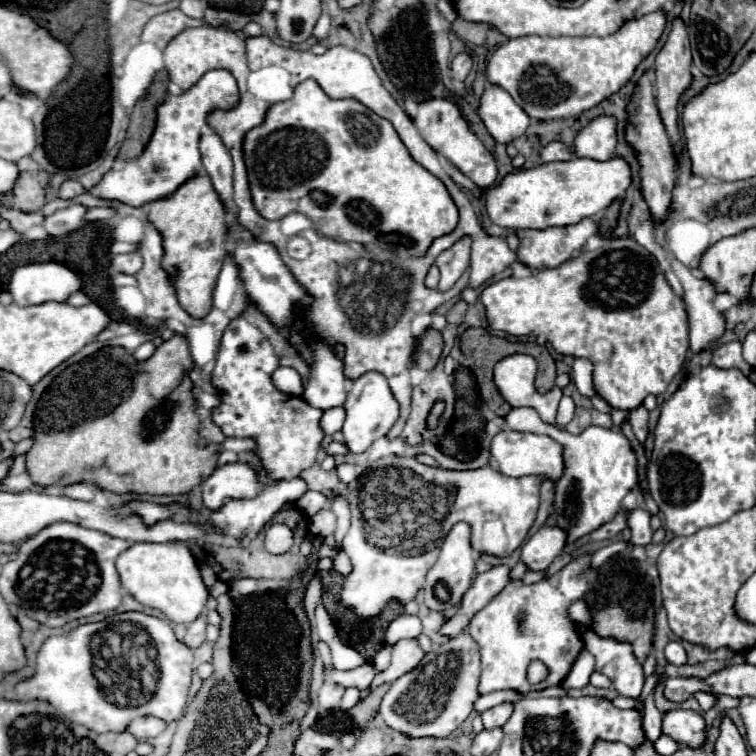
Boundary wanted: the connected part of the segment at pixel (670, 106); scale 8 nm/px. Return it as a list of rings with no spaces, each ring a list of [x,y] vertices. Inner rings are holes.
[[[678,19],[672,25],[670,37],[666,41],[666,45],[662,47],[662,51],[656,57],[656,71],[654,71],[654,91],[656,91],[656,107],[660,111],[662,123],[668,131],[668,137],[672,141],[672,145],[680,143],[680,131],[678,131],[678,99],[682,97],[682,93],[692,85],[692,53],[690,53],[690,45],[688,45],[688,33],[684,23]]]

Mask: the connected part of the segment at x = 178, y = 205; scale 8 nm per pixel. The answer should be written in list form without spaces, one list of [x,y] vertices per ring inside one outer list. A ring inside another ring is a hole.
[[[194,175],[182,183],[172,195],[156,199],[146,205],[148,221],[164,235],[166,257],[162,267],[170,273],[180,305],[194,317],[202,317],[212,309],[212,293],[222,267],[222,259],[228,255],[226,239],[226,209],[208,175]]]

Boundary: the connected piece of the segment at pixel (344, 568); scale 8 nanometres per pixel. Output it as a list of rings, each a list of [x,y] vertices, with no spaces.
[[[338,551],[338,553],[334,555],[334,569],[336,569],[340,575],[350,575],[350,573],[352,573],[350,559],[346,557],[344,551]]]

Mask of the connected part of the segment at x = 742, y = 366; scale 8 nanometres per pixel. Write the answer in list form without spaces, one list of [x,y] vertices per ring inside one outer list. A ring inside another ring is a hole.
[[[724,343],[712,353],[712,363],[718,369],[740,369],[744,375],[748,375],[748,363],[742,357],[742,343]]]

